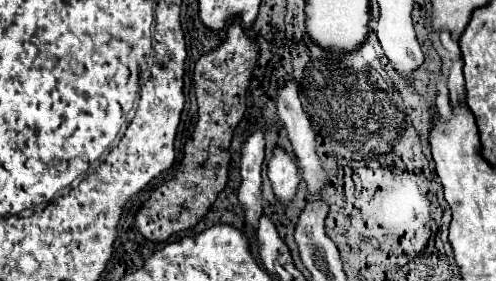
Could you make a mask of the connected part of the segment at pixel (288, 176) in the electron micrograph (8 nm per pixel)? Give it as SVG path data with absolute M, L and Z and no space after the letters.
M281 145L273 149L273 157L267 163L267 177L273 185L275 195L287 203L293 199L297 185L299 185L299 169L295 163L295 157L287 153Z

